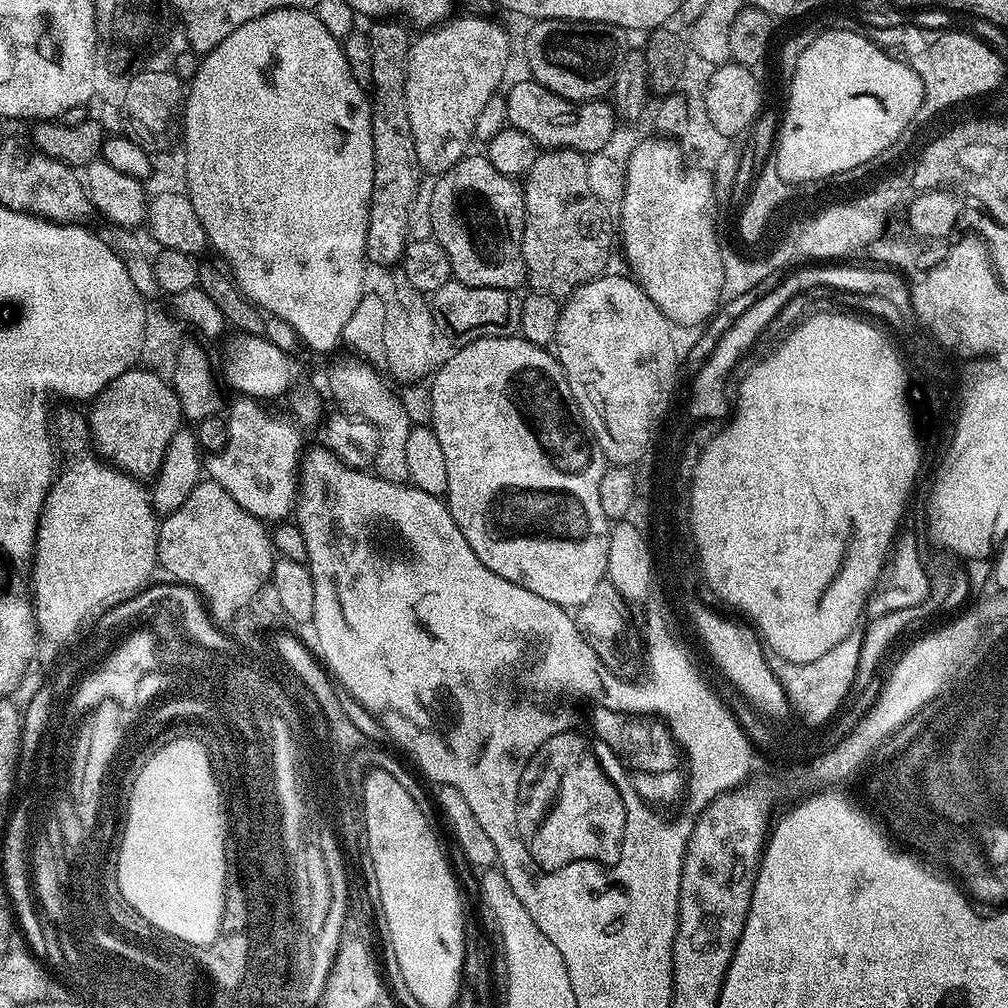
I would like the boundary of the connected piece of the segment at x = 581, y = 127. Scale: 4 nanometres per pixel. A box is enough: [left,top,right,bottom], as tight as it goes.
[506,78,618,154]

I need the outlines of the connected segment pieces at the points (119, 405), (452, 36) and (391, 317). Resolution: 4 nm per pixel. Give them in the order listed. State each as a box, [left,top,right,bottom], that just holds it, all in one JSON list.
[[86,366,181,478],[406,14,508,173],[383,289,439,382]]

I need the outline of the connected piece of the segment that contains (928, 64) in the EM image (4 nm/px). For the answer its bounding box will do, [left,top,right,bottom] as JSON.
[910,30,1000,114]

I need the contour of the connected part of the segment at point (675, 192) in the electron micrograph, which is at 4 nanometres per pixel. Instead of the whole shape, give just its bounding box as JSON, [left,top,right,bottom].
[618,134,724,329]

